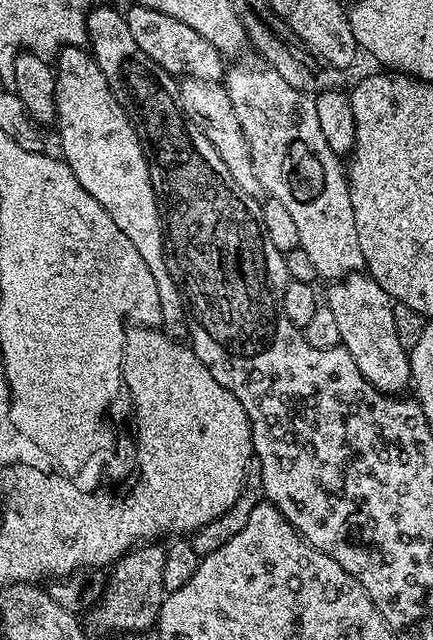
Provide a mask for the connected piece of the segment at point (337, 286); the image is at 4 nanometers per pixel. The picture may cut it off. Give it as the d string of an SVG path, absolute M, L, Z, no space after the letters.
M363 272L348 274L346 278L332 281L328 286L331 287L327 290L327 298L325 294L325 304L337 320L342 349L347 350L349 356L353 356L353 364L357 364L361 376L365 376L365 380L369 380L373 388L388 396L402 395L406 391L403 389L412 385L411 355L405 348L401 348L397 340L397 327L393 324L393 299L387 295L385 288L381 288L381 284L377 284Z

